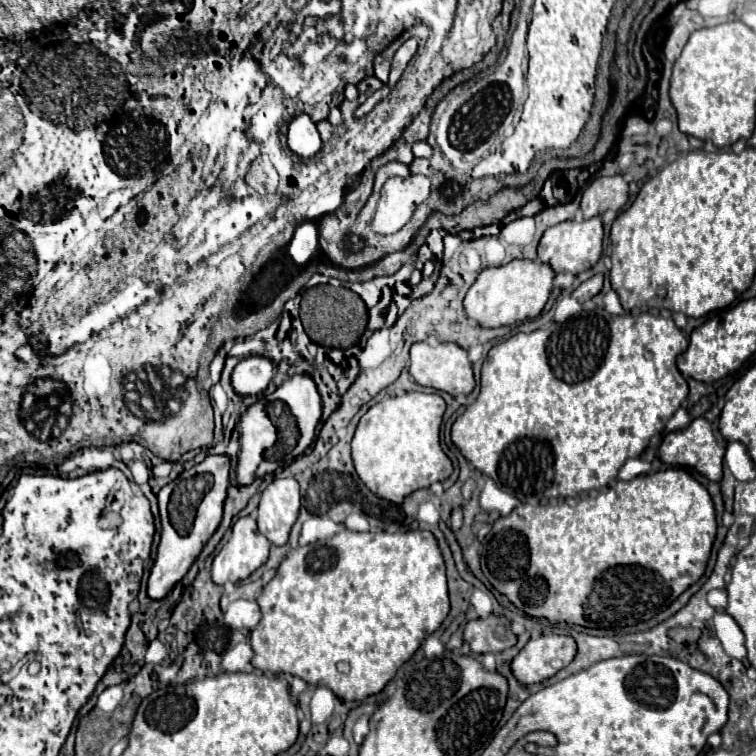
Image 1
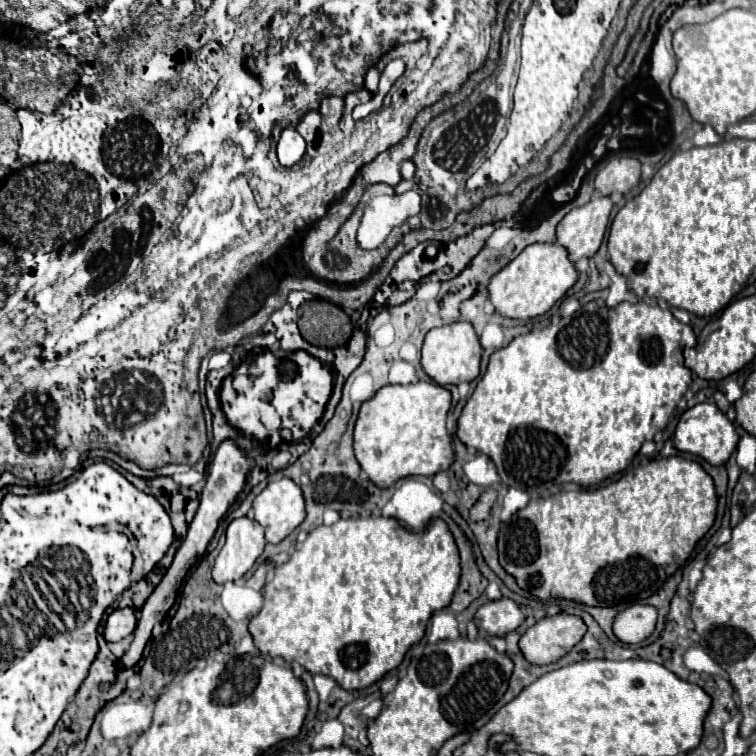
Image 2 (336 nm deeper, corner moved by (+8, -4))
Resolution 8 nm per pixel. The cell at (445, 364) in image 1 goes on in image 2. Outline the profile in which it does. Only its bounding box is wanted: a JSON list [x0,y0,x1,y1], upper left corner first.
[422,321,482,385]

